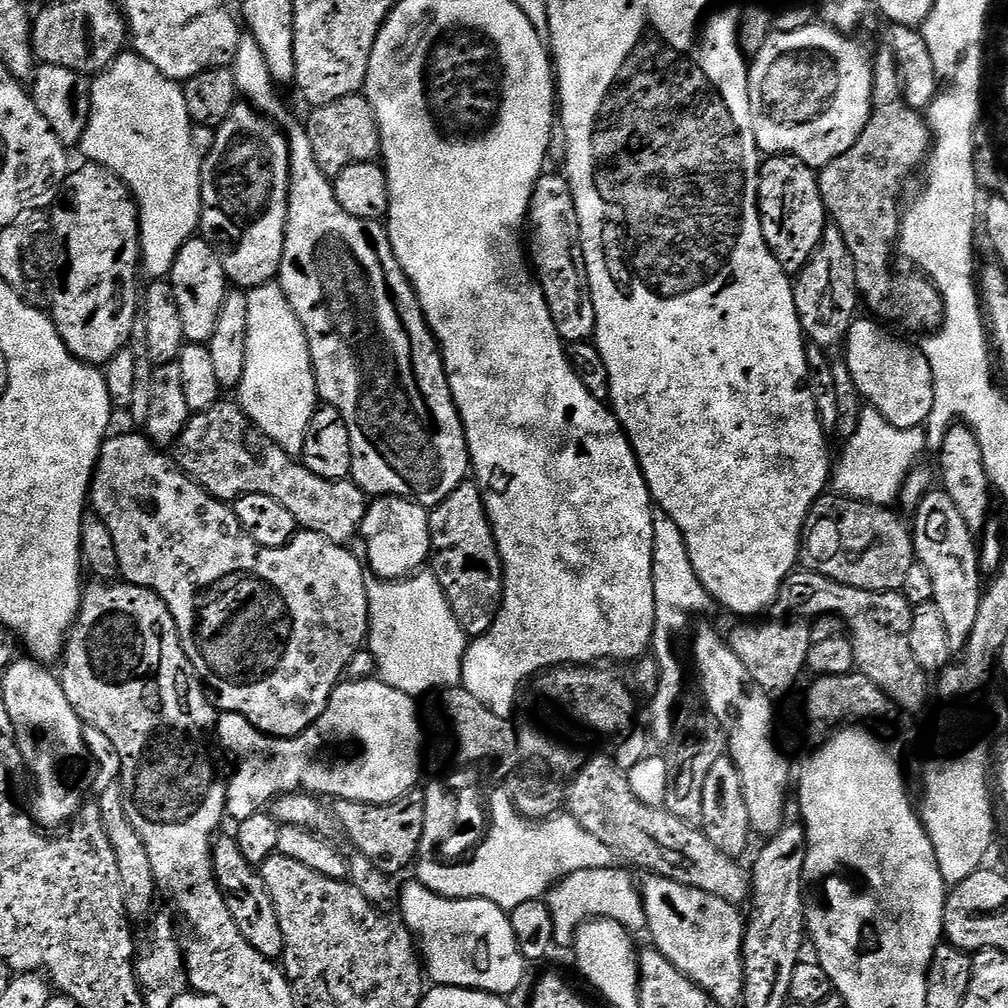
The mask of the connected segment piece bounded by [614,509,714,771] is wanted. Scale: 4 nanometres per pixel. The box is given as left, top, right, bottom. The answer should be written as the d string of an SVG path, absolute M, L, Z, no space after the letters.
M660 509L653 511L654 550L652 551L652 581L655 596L655 630L652 631L652 654L657 665L657 683L653 689L652 700L637 715L636 723L643 730L632 735L628 744L620 745L614 759L618 767L629 771L644 759L660 756L674 766L681 765L689 758L687 743L671 744L674 740L674 720L672 712L677 704L684 684L684 668L681 660L673 654L678 636L687 628L690 616L695 612L704 612L714 601L704 587L701 586L690 562L685 540L673 520Z

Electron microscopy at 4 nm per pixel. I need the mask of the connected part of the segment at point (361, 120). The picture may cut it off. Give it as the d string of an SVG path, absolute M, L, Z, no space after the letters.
M357 94L347 96L346 98L338 98L338 102L321 104L313 107L311 112L312 117L306 120L306 127L310 134L310 142L314 146L314 156L318 158L318 166L322 166L322 170L329 178L337 177L340 172L346 170L352 164L375 161L381 155L380 127L376 121L372 104L368 101L367 96Z

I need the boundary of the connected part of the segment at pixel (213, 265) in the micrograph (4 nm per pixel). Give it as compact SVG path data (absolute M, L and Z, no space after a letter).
M203 238L188 240L174 262L170 283L174 290L174 298L178 302L178 310L182 314L185 341L207 344L214 334L214 326L218 326L218 314L222 310L222 302L230 291L230 281L224 275L220 255Z

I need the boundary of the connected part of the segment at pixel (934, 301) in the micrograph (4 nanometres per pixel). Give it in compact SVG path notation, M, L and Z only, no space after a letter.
M892 50L876 52L872 65L874 86L872 87L872 117L862 130L858 142L846 150L838 158L819 169L818 179L820 193L824 199L825 213L834 223L835 231L842 234L846 246L850 246L850 254L854 258L856 271L856 291L859 299L868 303L873 317L881 321L901 320L908 328L917 328L920 334L939 329L944 322L944 300L933 281L927 276L915 276L912 272L895 272L892 269L892 248L897 247L900 239L901 201L896 199L904 188L904 179L912 176L927 161L933 145L933 136L929 131L928 121L917 109L912 108L905 99L902 87L901 69L898 67L896 54Z

